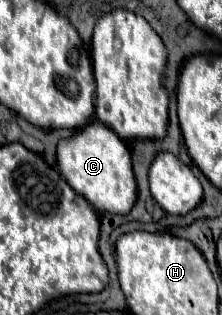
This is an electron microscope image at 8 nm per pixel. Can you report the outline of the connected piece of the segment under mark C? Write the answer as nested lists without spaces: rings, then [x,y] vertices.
[[[100,122],[88,124],[84,130],[66,138],[58,146],[58,168],[66,182],[84,196],[98,212],[126,214],[136,200],[136,178],[132,172],[130,150],[118,138],[116,132],[110,132]]]

